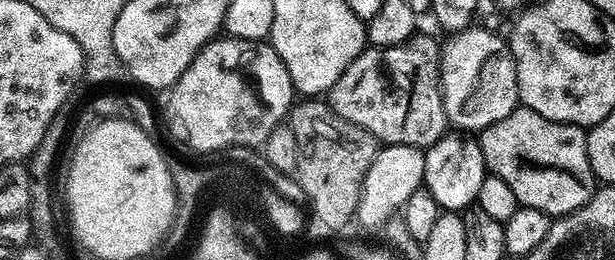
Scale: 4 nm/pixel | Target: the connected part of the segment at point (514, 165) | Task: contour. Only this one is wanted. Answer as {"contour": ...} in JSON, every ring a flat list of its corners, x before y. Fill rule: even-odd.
{"contour":[[519,107,512,111,512,115,504,115,504,119,481,130,476,140,487,170,512,187,521,208,544,211,552,219,557,219,570,216,594,198,596,178,588,157,586,129,581,125,556,123,552,119,544,119,544,115,536,111]]}

